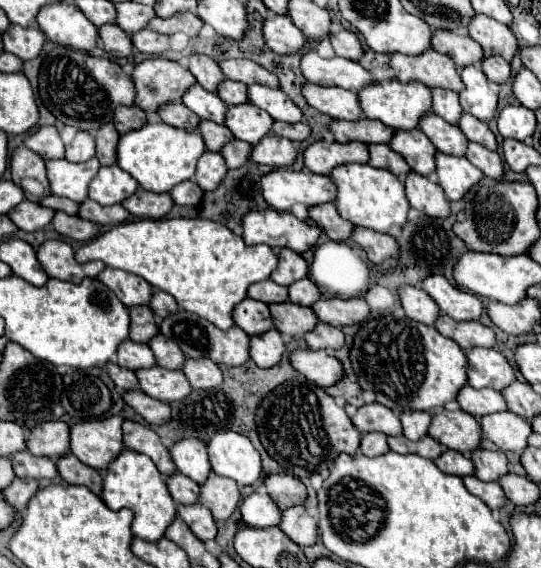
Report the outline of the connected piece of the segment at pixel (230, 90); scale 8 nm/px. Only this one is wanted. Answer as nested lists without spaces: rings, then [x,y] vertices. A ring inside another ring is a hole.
[[[230,79],[222,81],[218,85],[218,95],[228,105],[248,103],[248,87],[244,83],[238,83],[238,81],[230,81]]]

